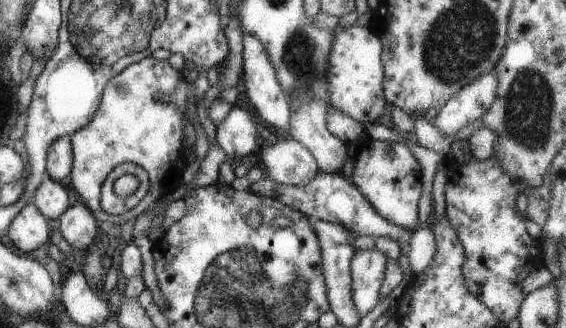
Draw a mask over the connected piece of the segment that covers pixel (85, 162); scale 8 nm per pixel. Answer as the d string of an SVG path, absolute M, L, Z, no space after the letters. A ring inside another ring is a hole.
M155 55L146 57L118 73L116 77L110 79L104 89L98 111L92 118L92 121L78 129L71 135L71 145L73 149L73 167L70 176L74 189L80 194L81 202L92 211L94 218L98 222L114 223L114 225L123 225L126 221L134 219L145 212L152 203L164 198L172 193L174 186L182 185L181 179L183 171L186 168L184 153L182 153L182 137L185 129L184 113L174 105L174 103L162 103L158 100L159 95L171 94L180 81L178 71L170 65L167 60L160 61ZM134 163L140 166L148 173L150 178L150 188L144 199L124 213L124 215L112 216L102 211L100 206L100 189L106 177L110 175L114 167Z

